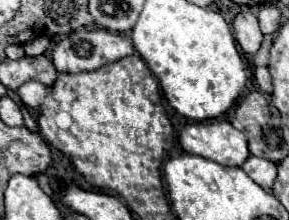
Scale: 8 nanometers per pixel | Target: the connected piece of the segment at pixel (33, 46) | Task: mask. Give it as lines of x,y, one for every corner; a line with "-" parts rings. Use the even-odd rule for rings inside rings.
41,35
35,38
34,40
25,43
23,45
25,55
33,57
33,56
38,56
39,54
44,54
51,44
50,39
49,38
46,39
46,37
47,37
46,35
-
39,39
41,40
40,44
39,41
37,41

